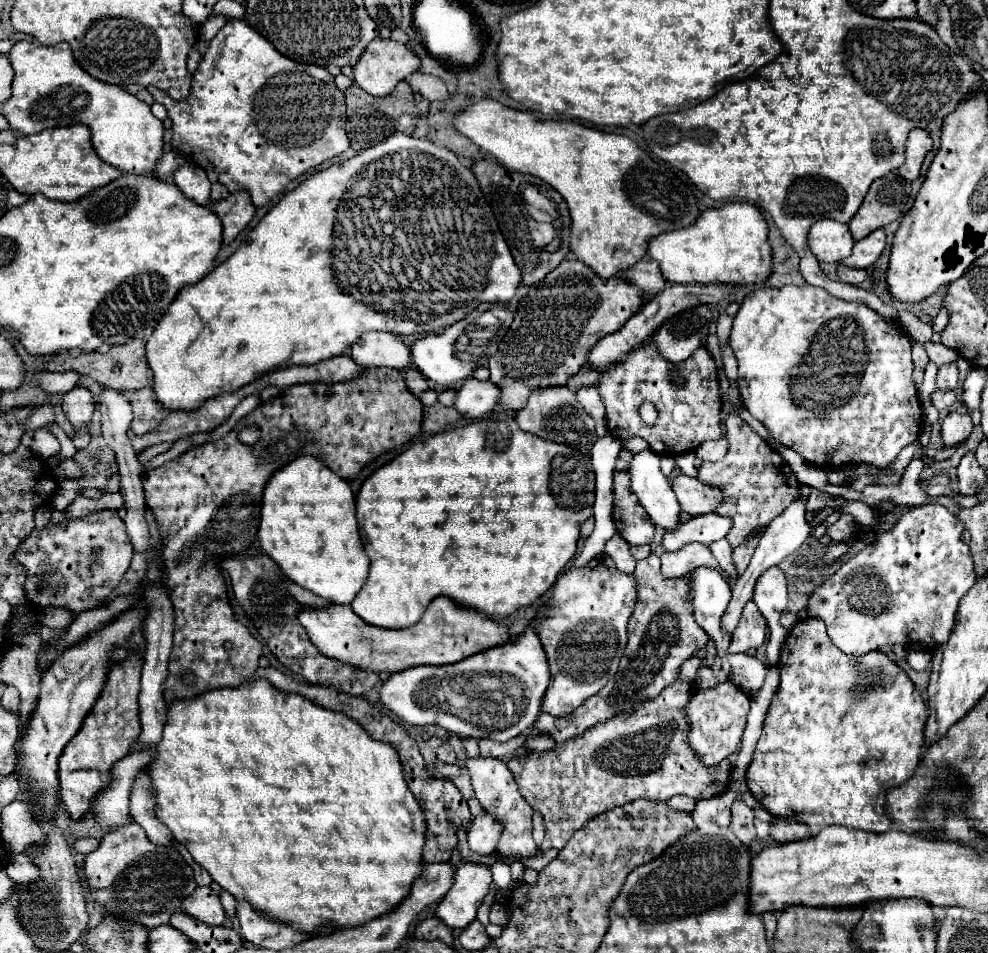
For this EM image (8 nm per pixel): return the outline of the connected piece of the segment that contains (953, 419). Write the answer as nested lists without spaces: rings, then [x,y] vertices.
[[[960,404],[954,412],[950,412],[942,422],[942,440],[946,446],[954,446],[964,442],[972,432],[972,418],[964,404]]]

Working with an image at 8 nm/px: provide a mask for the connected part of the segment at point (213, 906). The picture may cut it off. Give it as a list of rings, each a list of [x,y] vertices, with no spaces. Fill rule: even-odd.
[[[196,888],[196,892],[192,892],[192,896],[188,896],[188,900],[184,900],[182,908],[184,914],[196,918],[198,922],[210,924],[210,926],[222,926],[226,920],[220,896],[210,888]]]

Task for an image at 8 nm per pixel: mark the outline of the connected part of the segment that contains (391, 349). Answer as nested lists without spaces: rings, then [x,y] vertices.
[[[366,332],[352,344],[352,358],[360,366],[388,366],[404,370],[410,364],[410,350],[390,332]]]

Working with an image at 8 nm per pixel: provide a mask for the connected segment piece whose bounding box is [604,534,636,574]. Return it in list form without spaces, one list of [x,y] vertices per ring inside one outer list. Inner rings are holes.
[[[620,534],[612,536],[612,538],[606,542],[606,548],[604,548],[604,552],[614,560],[616,568],[618,568],[620,572],[624,572],[624,574],[632,574],[632,572],[634,572],[634,566],[636,566],[636,560],[632,558],[632,554],[630,554],[628,548],[630,548],[628,542],[626,542]]]

